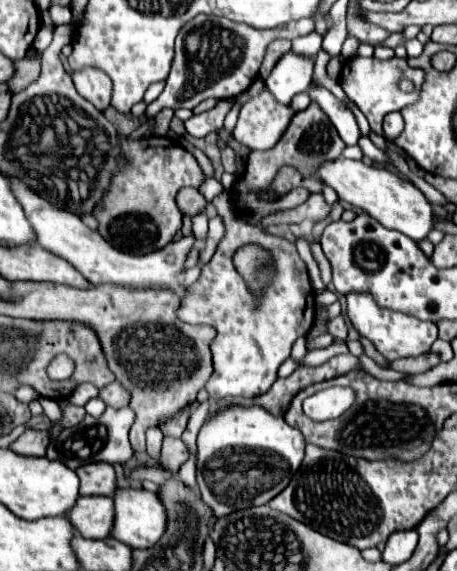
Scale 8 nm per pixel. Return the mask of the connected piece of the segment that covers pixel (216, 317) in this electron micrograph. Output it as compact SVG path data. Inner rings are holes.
M227 190L223 196L219 196L219 200L215 200L213 206L217 208L217 214L223 216L227 232L213 258L203 266L201 278L191 284L191 296L181 300L179 318L191 324L209 324L217 330L217 336L211 342L215 370L205 388L211 396L211 402L225 396L253 398L261 396L273 386L279 366L291 356L293 342L311 330L315 322L315 292L309 282L307 266L299 258L295 244L287 242L285 238L271 236L259 226L243 224L243 220L231 212L231 196ZM243 244L261 244L273 254L277 264L277 274L271 286L263 290L261 300L253 298L231 260L235 250Z

